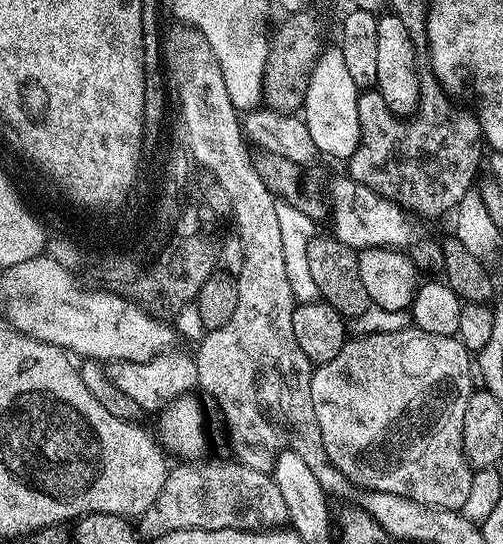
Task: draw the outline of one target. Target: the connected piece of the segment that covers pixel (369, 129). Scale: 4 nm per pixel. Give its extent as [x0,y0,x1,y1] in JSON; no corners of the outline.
[346,71,486,217]

